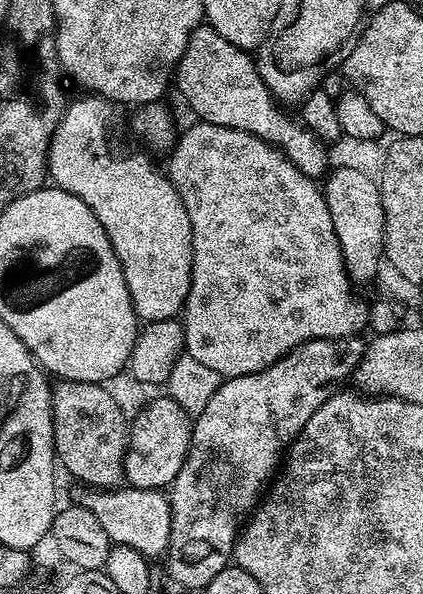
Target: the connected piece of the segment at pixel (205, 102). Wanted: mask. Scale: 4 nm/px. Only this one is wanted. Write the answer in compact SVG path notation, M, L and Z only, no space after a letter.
M201 24L190 36L186 52L182 52L176 65L174 86L180 89L185 104L196 113L199 121L250 132L283 150L284 157L290 159L307 178L320 180L325 177L330 166L329 147L314 136L314 132L307 130L303 122L293 115L292 119L284 111L287 109L272 97L256 68L253 55L230 44L230 40L222 40L212 26Z

